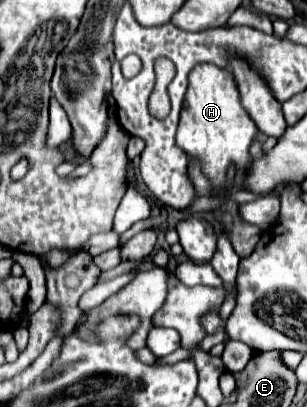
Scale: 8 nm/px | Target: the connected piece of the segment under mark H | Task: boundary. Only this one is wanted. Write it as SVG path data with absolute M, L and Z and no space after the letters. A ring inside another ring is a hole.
M199 64L189 72L189 88L181 108L181 120L177 128L177 144L187 152L189 158L199 158L203 174L215 184L217 196L225 196L227 168L233 162L237 166L235 186L239 188L245 170L251 164L249 146L255 140L257 126L245 114L239 102L239 90L233 74L227 68L215 64Z

